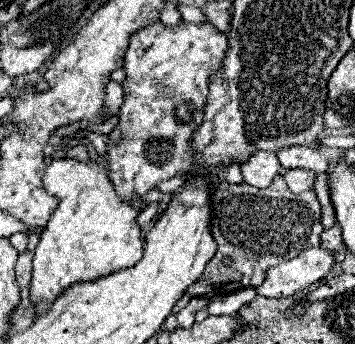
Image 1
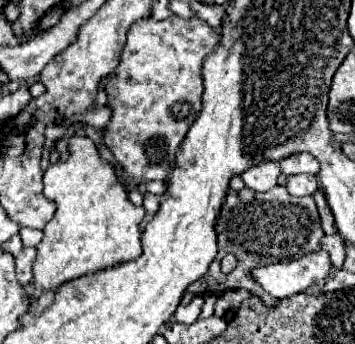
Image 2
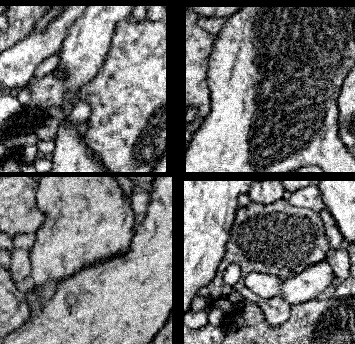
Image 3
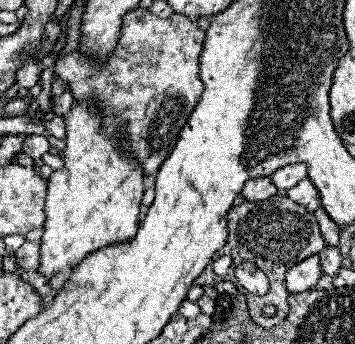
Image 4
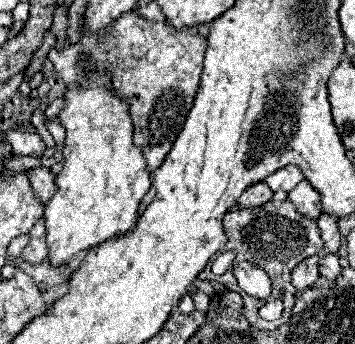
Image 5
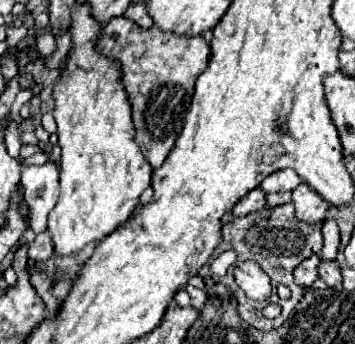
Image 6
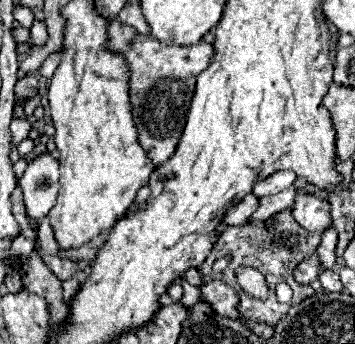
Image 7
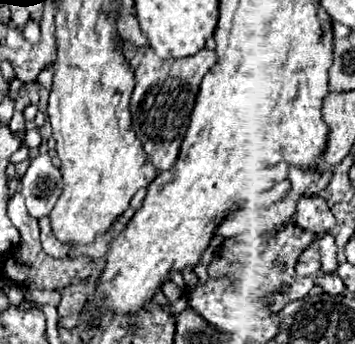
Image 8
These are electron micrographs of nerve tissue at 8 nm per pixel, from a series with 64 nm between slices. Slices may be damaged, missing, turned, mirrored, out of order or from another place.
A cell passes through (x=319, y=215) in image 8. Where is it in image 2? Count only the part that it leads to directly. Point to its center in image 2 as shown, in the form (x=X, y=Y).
(x=299, y=185)

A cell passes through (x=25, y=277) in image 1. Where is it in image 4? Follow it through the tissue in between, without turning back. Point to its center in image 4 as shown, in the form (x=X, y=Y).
(x=27, y=256)

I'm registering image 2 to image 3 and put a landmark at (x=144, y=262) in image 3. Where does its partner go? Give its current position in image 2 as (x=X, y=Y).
(x=150, y=258)

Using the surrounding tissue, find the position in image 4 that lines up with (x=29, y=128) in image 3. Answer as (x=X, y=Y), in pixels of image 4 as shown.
(x=41, y=123)

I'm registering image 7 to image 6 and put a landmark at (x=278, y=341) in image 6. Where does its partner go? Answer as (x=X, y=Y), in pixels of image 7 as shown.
(x=278, y=341)

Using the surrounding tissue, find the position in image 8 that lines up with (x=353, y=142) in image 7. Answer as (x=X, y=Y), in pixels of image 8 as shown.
(x=353, y=136)

